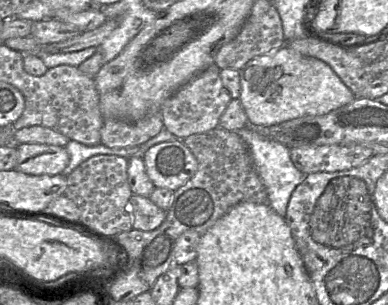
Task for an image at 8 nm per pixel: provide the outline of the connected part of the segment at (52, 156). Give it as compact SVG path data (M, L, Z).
M18 144L16 170L29 175L61 174L69 163L65 147L48 144Z

